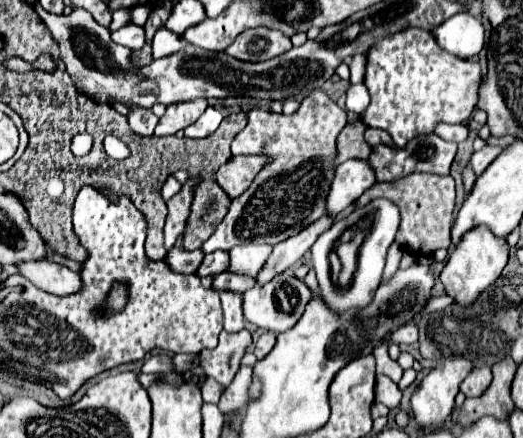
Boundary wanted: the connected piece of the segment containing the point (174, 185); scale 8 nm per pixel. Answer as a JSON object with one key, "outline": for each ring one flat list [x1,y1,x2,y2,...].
{"outline":[[171,175,171,177,167,179,167,183,163,185,163,189,161,189,161,195,163,195,165,201,169,201,175,193,179,193,179,189,181,189,181,183]]}

